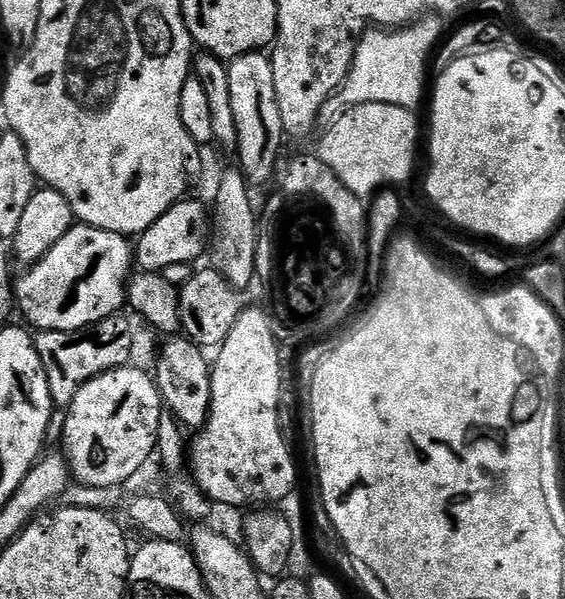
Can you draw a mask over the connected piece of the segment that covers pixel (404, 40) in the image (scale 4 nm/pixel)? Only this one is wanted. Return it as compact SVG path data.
M419 19L393 31L374 27L358 37L354 65L344 86L350 103L386 103L405 109L418 107L422 101L422 88L426 85L426 60L429 57L431 60L439 44L437 23L426 20Z

